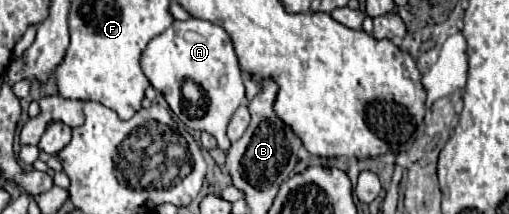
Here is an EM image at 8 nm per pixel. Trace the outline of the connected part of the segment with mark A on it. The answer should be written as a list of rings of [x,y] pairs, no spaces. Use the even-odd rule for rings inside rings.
[[[188,18],[186,22],[174,20],[168,30],[164,30],[160,36],[156,36],[148,48],[142,54],[142,70],[154,90],[162,92],[172,112],[192,130],[202,130],[212,134],[220,148],[226,150],[226,142],[230,144],[226,136],[228,120],[232,118],[234,110],[244,104],[246,92],[240,78],[240,64],[232,46],[230,36],[224,28],[200,20],[200,18]],[[194,80],[202,92],[204,92],[204,106],[198,104],[184,104],[182,98],[182,82]]]

